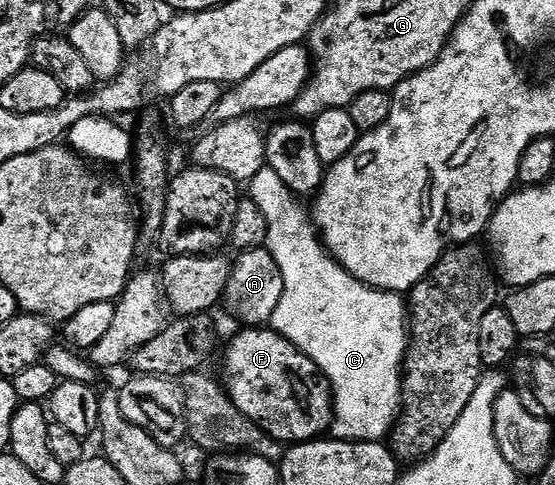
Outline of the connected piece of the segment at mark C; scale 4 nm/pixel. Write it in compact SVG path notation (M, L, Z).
M263 167L257 173L257 176L251 179L248 189L250 189L250 196L266 224L266 227L264 227L266 236L264 248L275 260L276 268L283 280L283 295L280 296L280 302L276 306L272 319L272 328L281 338L287 338L299 352L308 355L318 365L318 369L322 371L322 375L329 382L330 392L334 400L333 437L340 442L382 442L389 435L390 431L393 430L394 423L398 421L398 415L402 409L402 376L404 373L404 359L408 349L408 310L404 305L403 299L401 302L398 299L401 297L397 293L375 290L369 286L362 285L343 266L336 265L333 257L326 256L323 262L318 262L318 253L323 253L324 246L318 237L317 229L311 222L307 211L305 214L296 202L298 200L295 194L280 180L280 177L272 168Z

